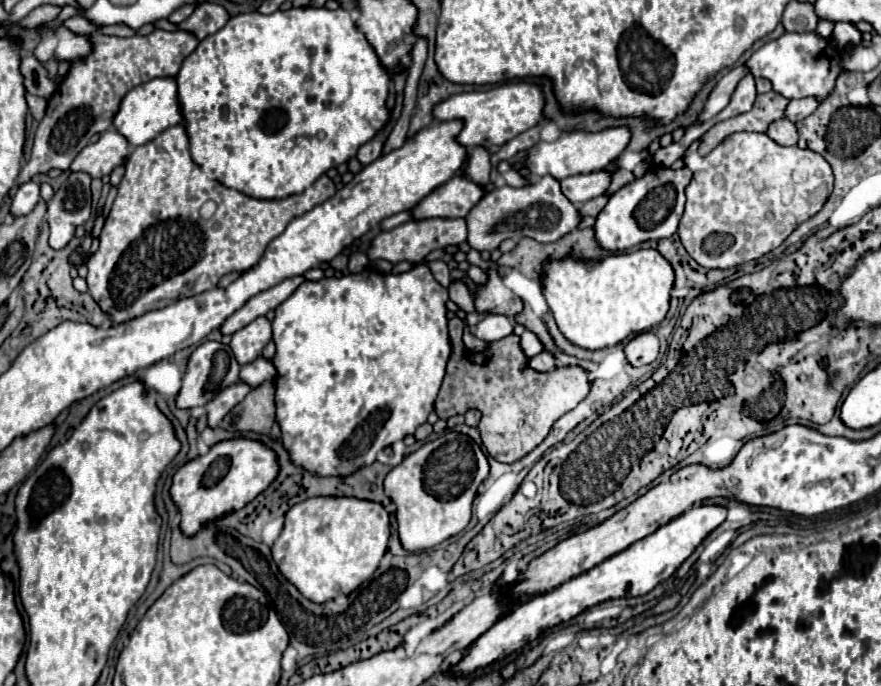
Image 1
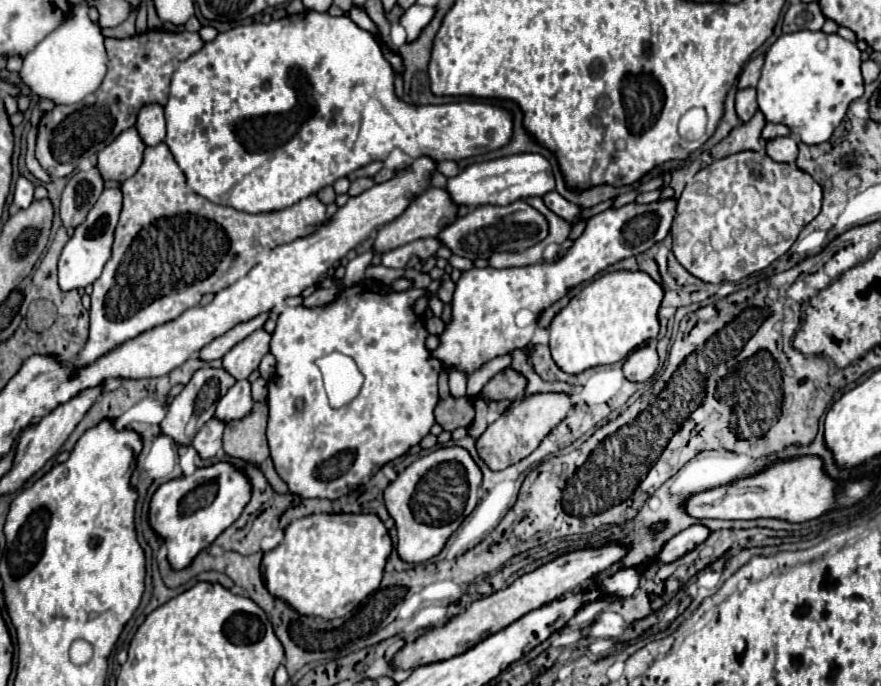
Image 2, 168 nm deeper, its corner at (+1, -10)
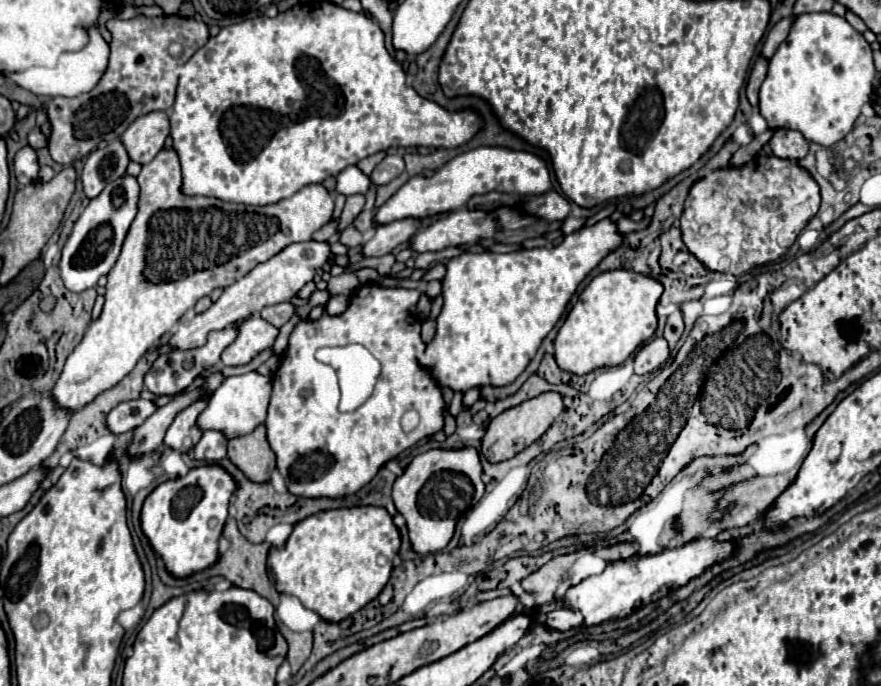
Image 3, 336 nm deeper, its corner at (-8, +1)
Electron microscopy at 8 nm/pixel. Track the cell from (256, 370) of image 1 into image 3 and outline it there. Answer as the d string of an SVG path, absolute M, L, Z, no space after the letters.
M257 372L231 376L219 386L219 390L215 390L215 394L211 394L209 404L199 416L197 424L201 430L221 430L225 432L227 438L249 434L255 426L265 422L269 396L271 396L271 378L261 376Z

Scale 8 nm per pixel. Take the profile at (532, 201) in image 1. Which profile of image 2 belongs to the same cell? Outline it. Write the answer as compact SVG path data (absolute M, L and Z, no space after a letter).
M514 201L510 205L482 205L472 209L468 215L450 223L442 233L438 233L438 241L452 251L452 255L466 259L488 259L498 251L520 251L540 243L548 233L548 223L544 215L540 215L526 201Z

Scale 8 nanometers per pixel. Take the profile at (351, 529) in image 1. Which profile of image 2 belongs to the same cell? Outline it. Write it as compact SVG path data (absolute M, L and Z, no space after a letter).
M310 515L292 521L284 531L284 541L276 549L262 557L262 577L270 595L286 601L294 611L302 615L314 615L322 619L336 619L348 615L368 595L372 595L380 581L386 559L392 551L392 539L384 523L376 515Z

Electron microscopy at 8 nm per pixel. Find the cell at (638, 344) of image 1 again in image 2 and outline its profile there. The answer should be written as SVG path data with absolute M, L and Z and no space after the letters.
M646 343L636 349L624 361L624 377L628 381L648 381L658 371L658 353L656 343Z

